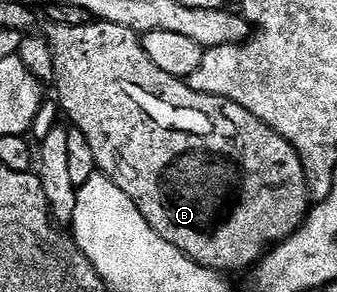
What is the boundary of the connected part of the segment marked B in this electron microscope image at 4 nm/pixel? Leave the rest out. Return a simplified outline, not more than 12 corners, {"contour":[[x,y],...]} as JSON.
{"contour":[[113,22],[56,24],[57,103],[181,254],[254,269],[297,150]]}

